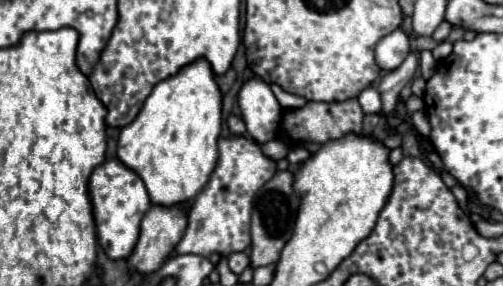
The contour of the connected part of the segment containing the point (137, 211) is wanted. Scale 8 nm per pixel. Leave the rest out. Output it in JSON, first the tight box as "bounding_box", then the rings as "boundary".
{"bounding_box":[89,159,151,259],"boundary":[[[117,159],[105,161],[89,177],[89,199],[93,205],[99,245],[111,259],[127,259],[137,243],[141,219],[151,209],[151,201],[141,177]]]}

